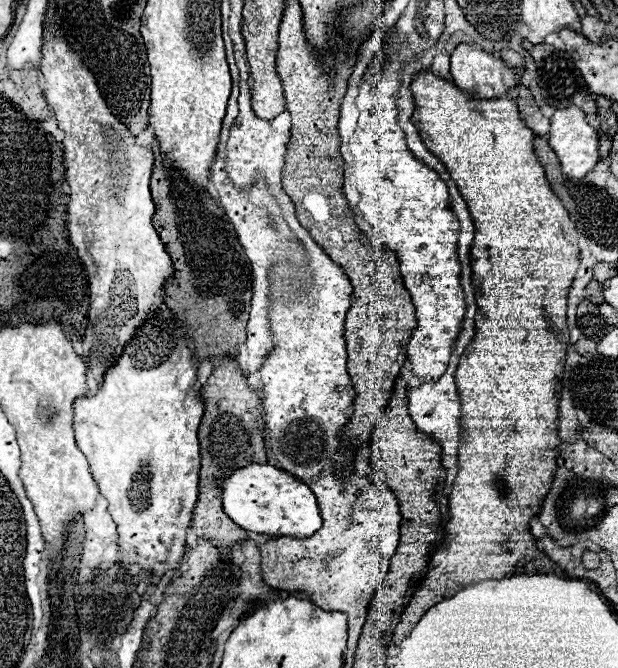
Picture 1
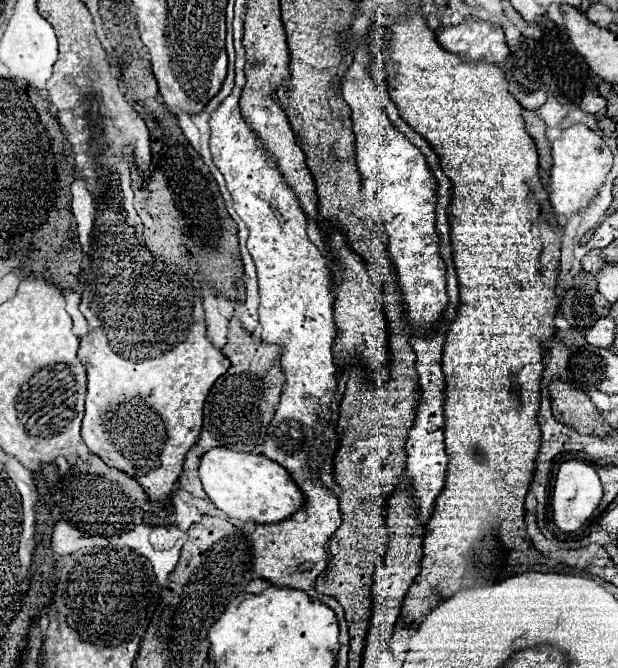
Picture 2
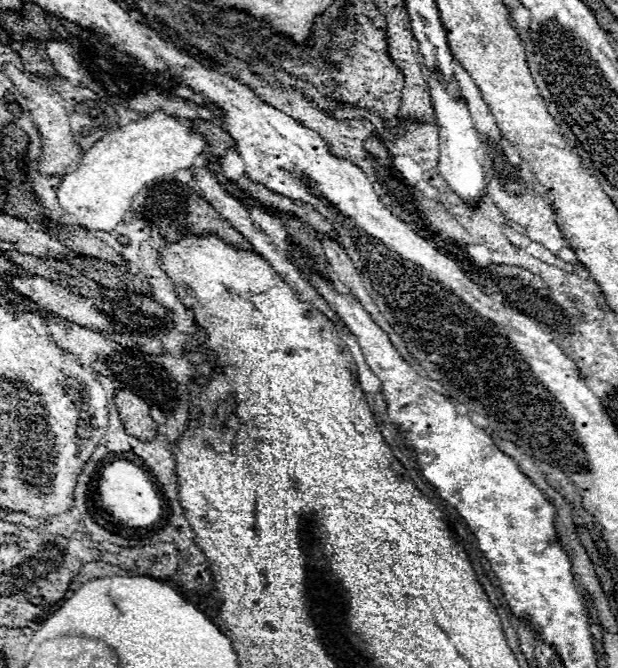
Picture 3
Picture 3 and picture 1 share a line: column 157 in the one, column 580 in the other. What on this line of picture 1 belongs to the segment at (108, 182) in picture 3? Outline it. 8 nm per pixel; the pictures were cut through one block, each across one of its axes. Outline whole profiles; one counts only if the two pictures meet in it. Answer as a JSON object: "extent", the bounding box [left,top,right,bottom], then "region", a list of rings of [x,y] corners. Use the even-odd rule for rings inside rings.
{"extent":[548,108,600,180],"region":[[[564,108],[564,110],[554,112],[554,116],[550,118],[548,142],[554,148],[560,164],[562,164],[562,172],[574,180],[584,178],[590,170],[594,170],[594,166],[600,160],[600,156],[598,156],[598,134],[586,122],[586,114],[578,108]]]}

